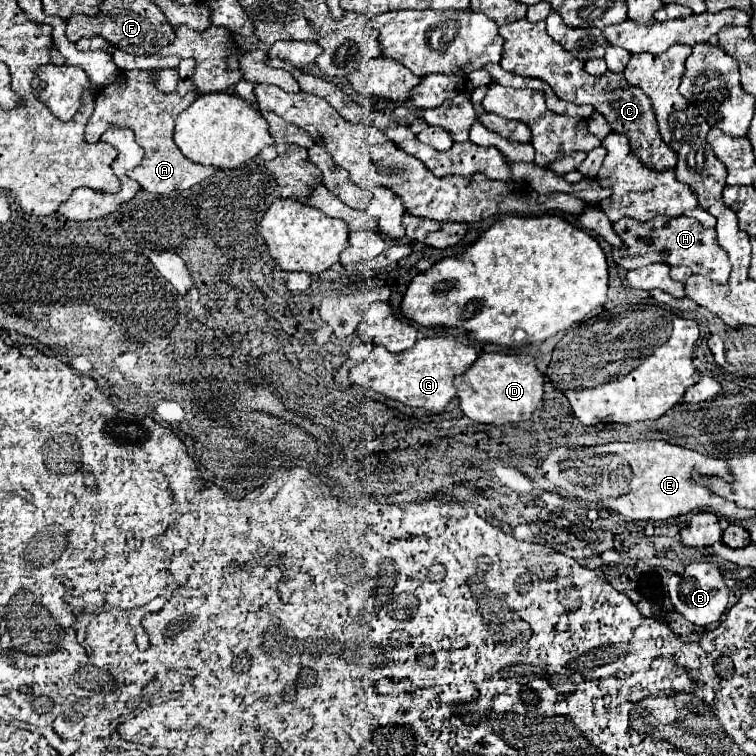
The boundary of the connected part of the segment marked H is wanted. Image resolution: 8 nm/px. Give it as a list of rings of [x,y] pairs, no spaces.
[[[653,217],[651,221],[635,221],[635,219],[619,219],[613,223],[613,231],[621,237],[623,247],[613,247],[613,261],[617,265],[621,265],[623,269],[639,269],[645,267],[649,263],[667,263],[667,265],[685,265],[689,269],[693,269],[693,273],[705,275],[715,283],[725,283],[729,279],[729,271],[731,271],[731,263],[729,263],[729,255],[721,249],[721,245],[717,243],[717,233],[715,229],[707,229],[703,227],[697,219],[691,217]]]

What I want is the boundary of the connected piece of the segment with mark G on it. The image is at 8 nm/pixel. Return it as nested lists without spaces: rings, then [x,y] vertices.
[[[427,337],[403,353],[389,353],[385,347],[375,345],[363,363],[351,367],[349,379],[407,407],[421,407],[431,413],[441,413],[457,395],[453,379],[465,373],[475,359],[475,349],[459,343],[455,337]]]

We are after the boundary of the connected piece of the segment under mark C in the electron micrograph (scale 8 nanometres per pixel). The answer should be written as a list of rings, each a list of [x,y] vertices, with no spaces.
[[[519,19],[515,23],[499,27],[499,35],[505,39],[501,67],[509,73],[523,77],[537,77],[553,87],[559,99],[571,101],[577,105],[593,105],[599,113],[605,115],[615,133],[627,135],[633,153],[643,161],[649,169],[673,169],[677,165],[677,153],[663,143],[657,119],[653,113],[653,103],[639,87],[633,87],[625,81],[623,75],[607,71],[603,77],[593,77],[585,73],[583,63],[571,57],[561,45],[557,45],[545,31],[545,23],[529,23],[527,19]]]

